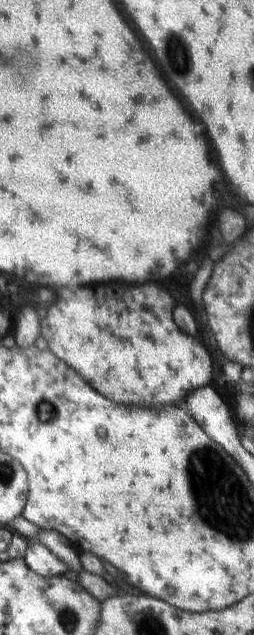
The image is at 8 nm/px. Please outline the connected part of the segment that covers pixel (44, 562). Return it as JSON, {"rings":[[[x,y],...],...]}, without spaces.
{"rings":[[[36,540],[28,541],[28,549],[23,559],[34,573],[46,579],[64,576],[66,571],[70,570],[64,561],[60,561],[54,553],[50,553],[42,543]]]}

